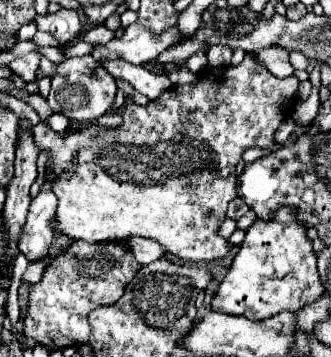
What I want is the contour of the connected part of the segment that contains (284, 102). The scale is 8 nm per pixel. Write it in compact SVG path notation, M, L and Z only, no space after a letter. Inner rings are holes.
M246 53L244 61L240 65L210 67L210 69L206 67L200 73L200 79L198 79L196 85L174 85L168 91L164 91L158 99L150 101L146 107L140 107L140 105L132 103L130 85L124 91L126 93L130 91L130 93L128 93L128 99L126 99L124 123L118 129L104 129L100 125L86 125L86 127L80 127L80 129L74 129L74 131L68 131L68 133L56 133L46 123L38 123L36 127L30 129L32 139L36 141L36 147L40 151L46 151L48 153L48 163L52 163L50 169L44 171L44 181L52 183L52 191L58 197L56 225L54 225L56 231L62 233L62 235L68 235L72 239L82 239L86 243L120 241L120 239L128 239L128 237L146 237L146 239L154 239L160 245L164 245L168 249L168 253L172 253L174 257L184 259L184 261L194 261L194 263L208 263L208 261L224 257L232 249L232 245L218 235L218 229L220 229L222 221L226 219L228 203L236 197L236 163L240 161L240 155L250 147L274 147L276 145L274 131L284 121L284 117L290 115L290 111L294 107L294 97L296 97L296 91L298 91L298 79L294 75L290 75L286 79L278 79L260 61L256 61L254 53ZM72 159L76 159L76 169L68 179L62 181L60 177L62 177L62 173L66 173L72 167Z

